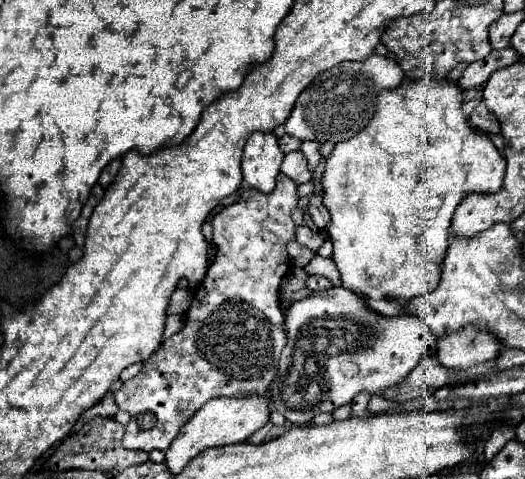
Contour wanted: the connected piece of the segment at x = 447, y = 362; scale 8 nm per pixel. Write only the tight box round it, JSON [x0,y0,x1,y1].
[437,325,501,369]

